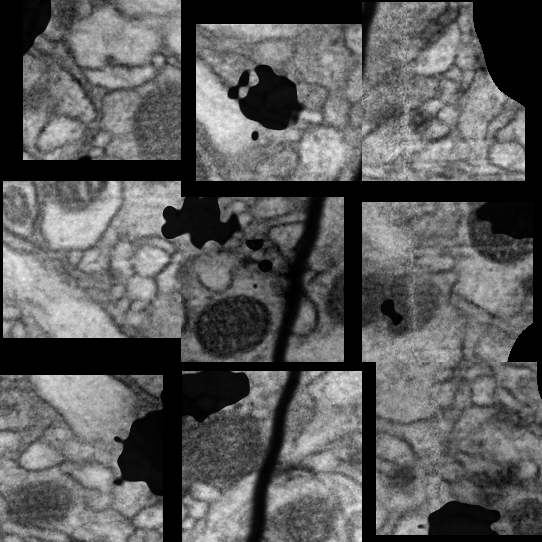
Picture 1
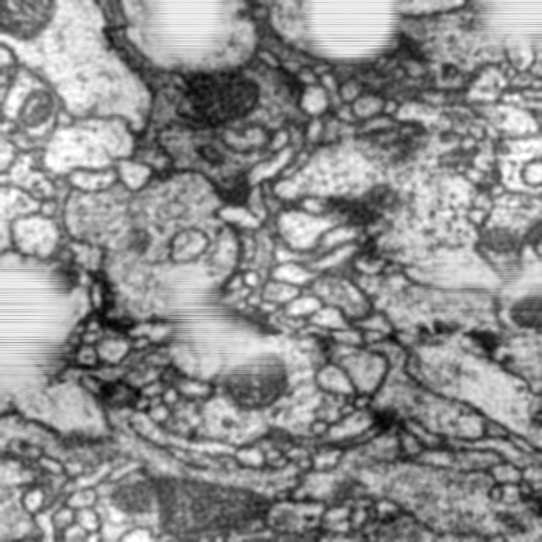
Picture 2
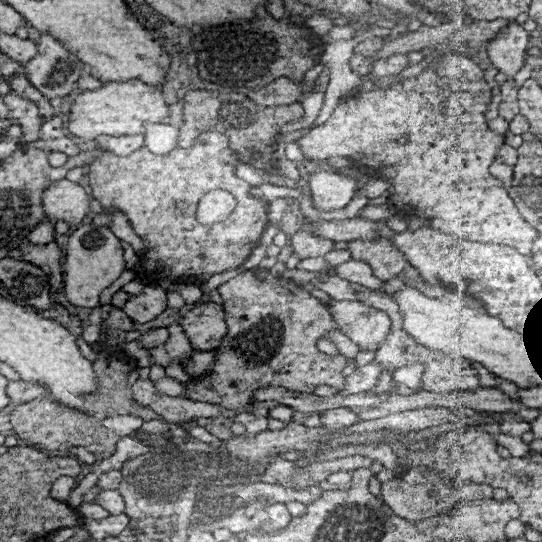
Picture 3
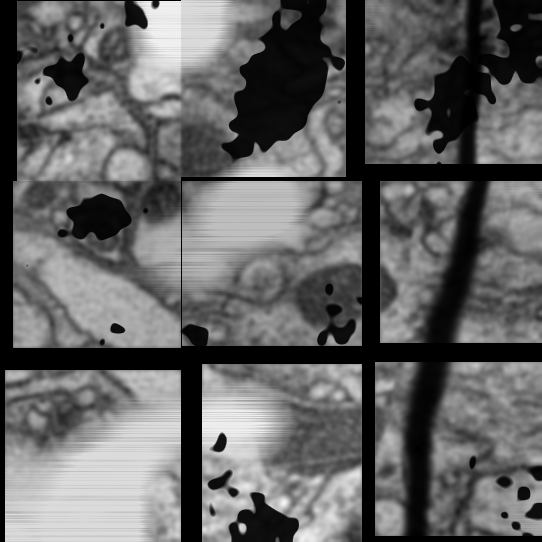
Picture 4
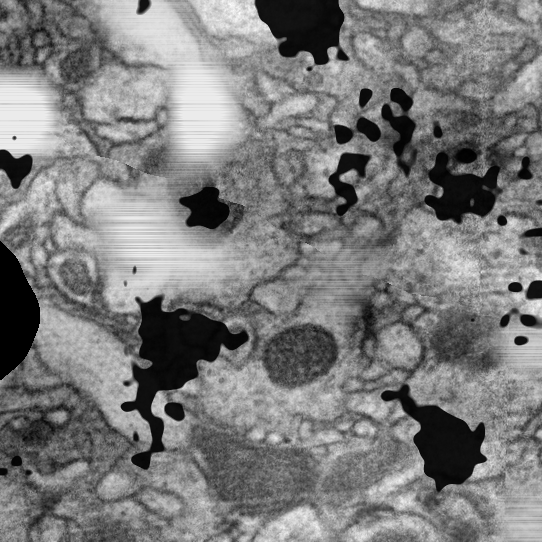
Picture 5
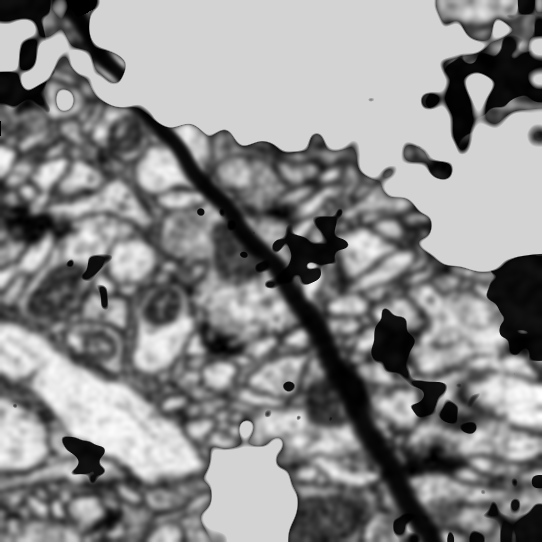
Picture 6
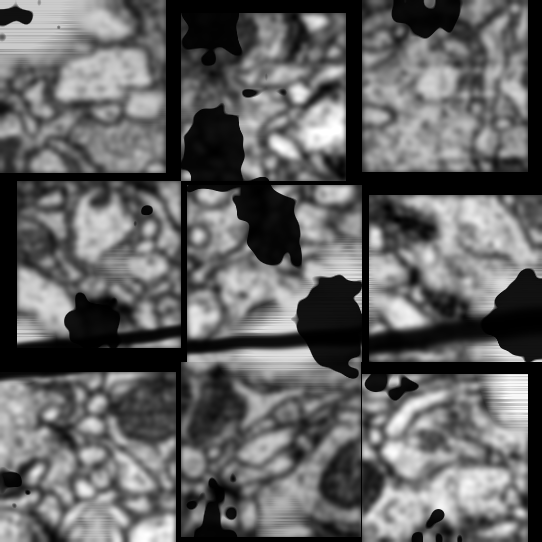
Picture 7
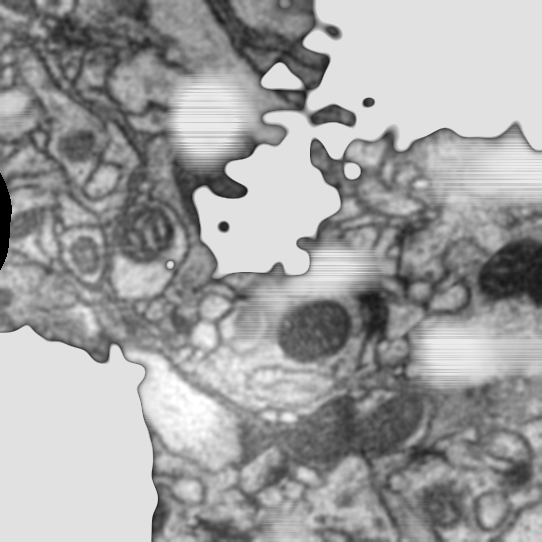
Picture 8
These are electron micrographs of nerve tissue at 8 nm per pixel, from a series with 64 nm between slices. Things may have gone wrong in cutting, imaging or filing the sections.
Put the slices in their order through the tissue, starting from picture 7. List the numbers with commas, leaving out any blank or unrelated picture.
7, 3, 2, 6, 4, 5, 1, 8

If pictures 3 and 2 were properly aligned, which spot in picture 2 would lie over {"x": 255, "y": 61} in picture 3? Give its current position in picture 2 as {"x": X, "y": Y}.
{"x": 234, "y": 103}

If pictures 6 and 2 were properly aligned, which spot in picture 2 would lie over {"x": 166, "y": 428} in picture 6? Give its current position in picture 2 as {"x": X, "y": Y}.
{"x": 88, "y": 397}

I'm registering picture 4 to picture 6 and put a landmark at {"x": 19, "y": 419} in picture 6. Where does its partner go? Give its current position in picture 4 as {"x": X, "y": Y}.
{"x": 23, "y": 308}

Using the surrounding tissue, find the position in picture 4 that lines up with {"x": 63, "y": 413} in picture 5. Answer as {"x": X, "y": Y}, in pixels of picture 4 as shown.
{"x": 89, "y": 392}

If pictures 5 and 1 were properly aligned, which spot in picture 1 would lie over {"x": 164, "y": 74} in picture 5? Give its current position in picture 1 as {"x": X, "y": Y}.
{"x": 161, "y": 21}

